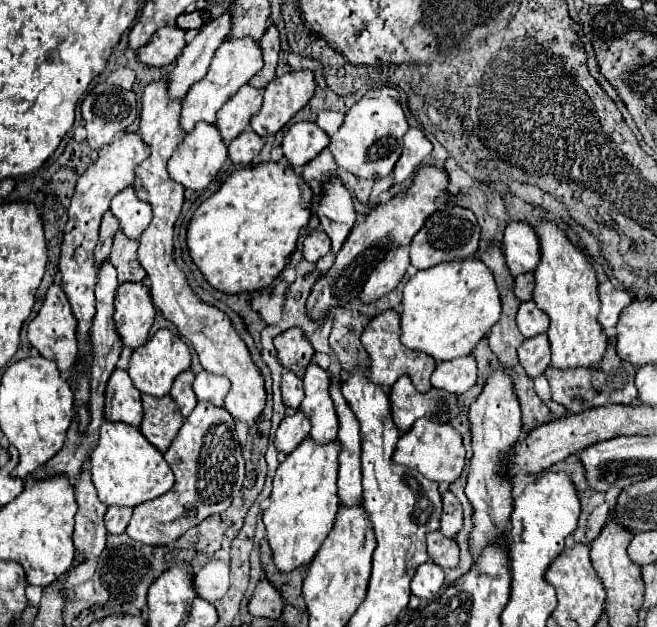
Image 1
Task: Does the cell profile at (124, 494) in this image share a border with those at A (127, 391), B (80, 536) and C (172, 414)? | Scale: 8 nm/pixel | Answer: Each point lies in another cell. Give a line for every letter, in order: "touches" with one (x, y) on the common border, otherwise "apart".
A: touches (122, 422)
B: touches (95, 488)
C: touches (148, 441)

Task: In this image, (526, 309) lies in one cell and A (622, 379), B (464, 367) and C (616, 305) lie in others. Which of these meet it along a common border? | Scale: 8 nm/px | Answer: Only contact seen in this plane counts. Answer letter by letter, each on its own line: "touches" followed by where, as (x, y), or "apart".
A: apart
B: apart
C: apart

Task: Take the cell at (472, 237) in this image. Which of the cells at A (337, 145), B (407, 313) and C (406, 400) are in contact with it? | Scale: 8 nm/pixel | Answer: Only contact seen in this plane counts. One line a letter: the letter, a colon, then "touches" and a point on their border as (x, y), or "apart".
A: apart
B: touches (447, 261)
C: apart

